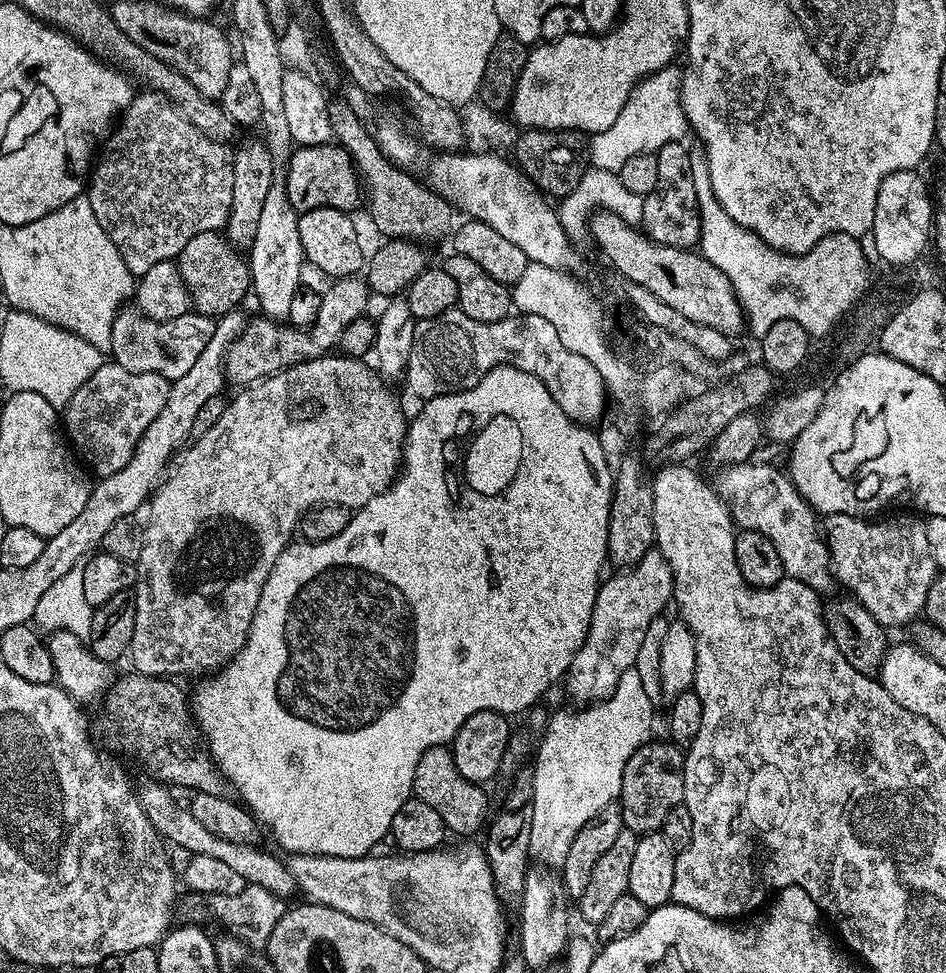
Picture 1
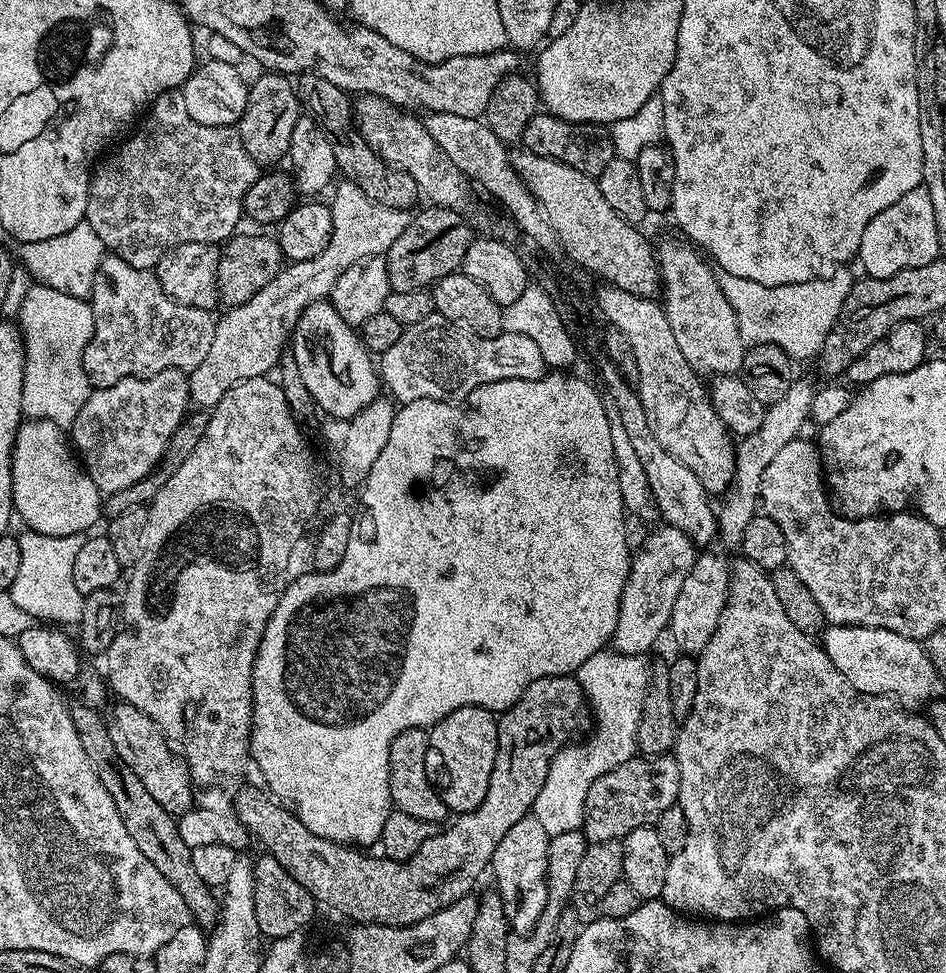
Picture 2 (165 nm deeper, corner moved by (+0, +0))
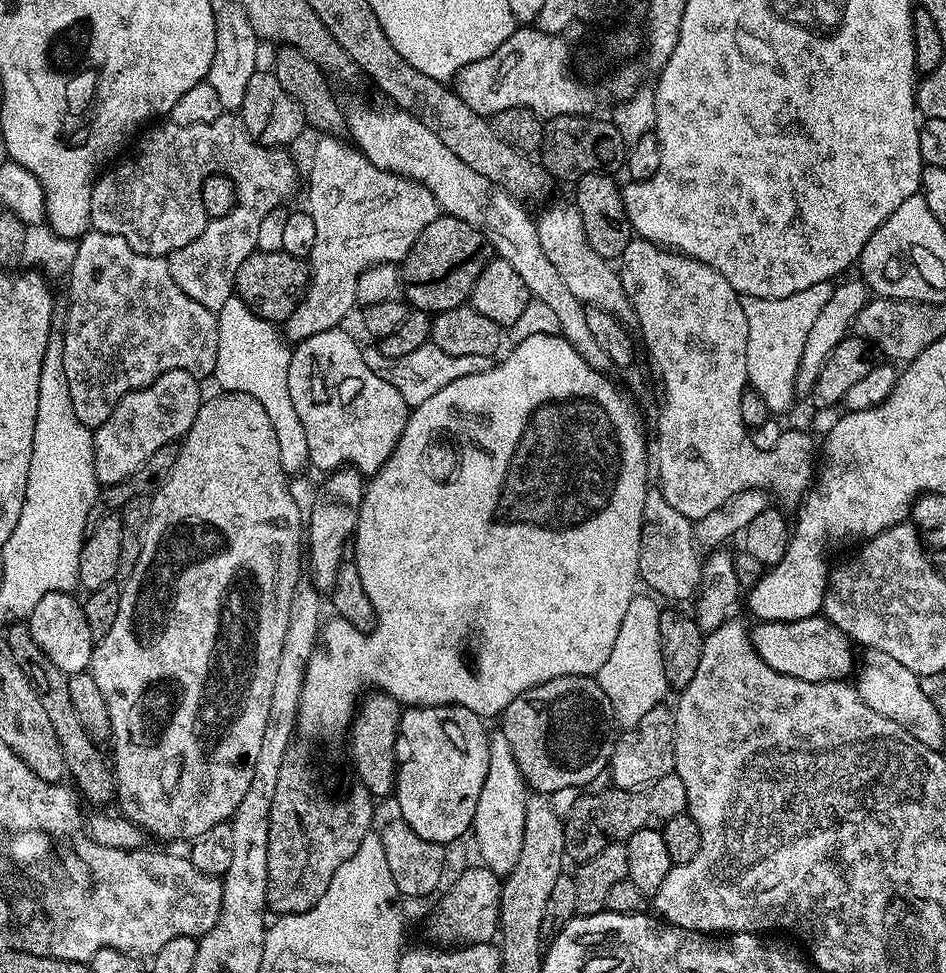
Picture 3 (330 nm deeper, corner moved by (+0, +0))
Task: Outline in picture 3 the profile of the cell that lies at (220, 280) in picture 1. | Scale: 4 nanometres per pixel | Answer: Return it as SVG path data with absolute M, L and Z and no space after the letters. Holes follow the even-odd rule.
M254 251L236 275L235 295L258 318L269 320L270 323L280 326L287 322L300 304L304 292L308 288L310 279L310 264L307 259L291 256L285 252Z

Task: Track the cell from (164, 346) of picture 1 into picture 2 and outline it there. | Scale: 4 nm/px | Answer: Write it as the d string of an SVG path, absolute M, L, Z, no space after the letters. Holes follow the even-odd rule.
M105 254L94 274L90 303L94 314L94 334L84 347L84 369L89 385L96 388L114 386L114 382L131 376L153 376L171 368L191 370L206 358L210 342L214 342L216 320L212 312L174 302L166 290L162 290L162 282L158 282L155 271L130 266L113 254Z

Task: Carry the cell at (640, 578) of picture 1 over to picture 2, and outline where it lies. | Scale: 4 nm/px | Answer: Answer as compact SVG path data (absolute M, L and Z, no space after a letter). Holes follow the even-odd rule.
M660 526L644 540L640 553L633 555L628 569L628 581L622 590L618 622L614 626L611 647L622 654L644 656L656 644L660 635L665 635L674 602L686 582L686 574L694 566L698 555L697 545L682 530Z

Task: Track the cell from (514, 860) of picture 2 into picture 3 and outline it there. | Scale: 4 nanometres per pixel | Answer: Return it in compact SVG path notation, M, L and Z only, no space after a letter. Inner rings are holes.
M498 730L488 737L490 746L490 766L486 766L486 782L482 782L482 794L478 794L478 806L474 810L474 818L470 829L476 835L476 848L480 851L479 863L490 869L495 876L505 877L518 862L522 854L522 838L526 830L526 802L530 792L526 787L522 774L518 770L518 762L514 762L514 754L510 754L510 742Z

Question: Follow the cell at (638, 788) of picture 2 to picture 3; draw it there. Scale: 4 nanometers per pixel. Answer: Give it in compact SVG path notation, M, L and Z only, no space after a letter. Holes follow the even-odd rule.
M675 774L647 784L645 788L626 790L605 786L601 792L587 792L573 799L563 817L564 855L569 861L594 858L598 850L606 850L609 842L627 842L630 834L643 828L663 829L670 818L682 814L688 807L686 786L682 786L682 778Z

